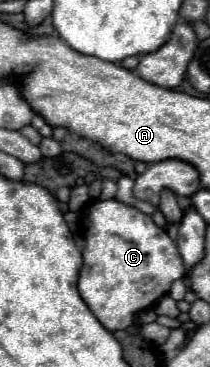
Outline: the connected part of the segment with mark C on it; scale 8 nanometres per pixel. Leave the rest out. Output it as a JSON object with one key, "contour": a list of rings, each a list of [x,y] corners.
{"contour":[[[117,199],[95,201],[85,213],[85,249],[79,273],[79,295],[109,331],[129,329],[139,311],[153,307],[169,293],[173,281],[183,279],[185,267],[165,229],[157,227],[151,215]]]}

